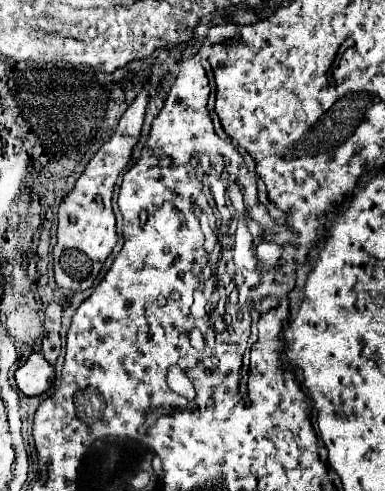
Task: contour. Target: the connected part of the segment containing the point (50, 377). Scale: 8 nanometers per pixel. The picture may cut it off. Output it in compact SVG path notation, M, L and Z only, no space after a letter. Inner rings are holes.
M34 352L16 370L16 384L24 396L40 396L54 382L54 366L40 354Z

